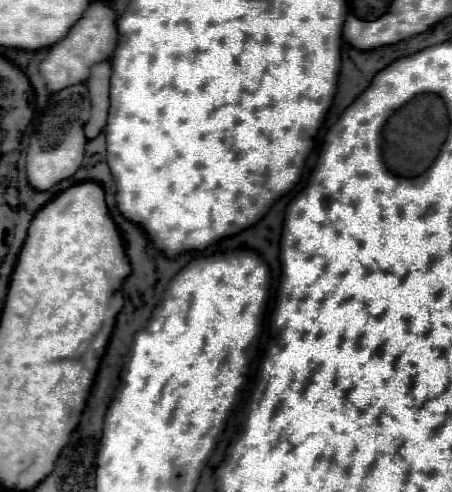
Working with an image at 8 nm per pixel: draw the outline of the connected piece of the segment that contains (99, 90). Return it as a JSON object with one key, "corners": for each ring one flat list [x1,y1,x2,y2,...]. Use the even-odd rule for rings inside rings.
{"corners":[[110,61,96,63,92,67,92,73,86,81,88,91,90,91,90,101,92,101,92,111,90,111,90,121,86,123,86,137,94,139,106,125,106,113,110,107]]}

